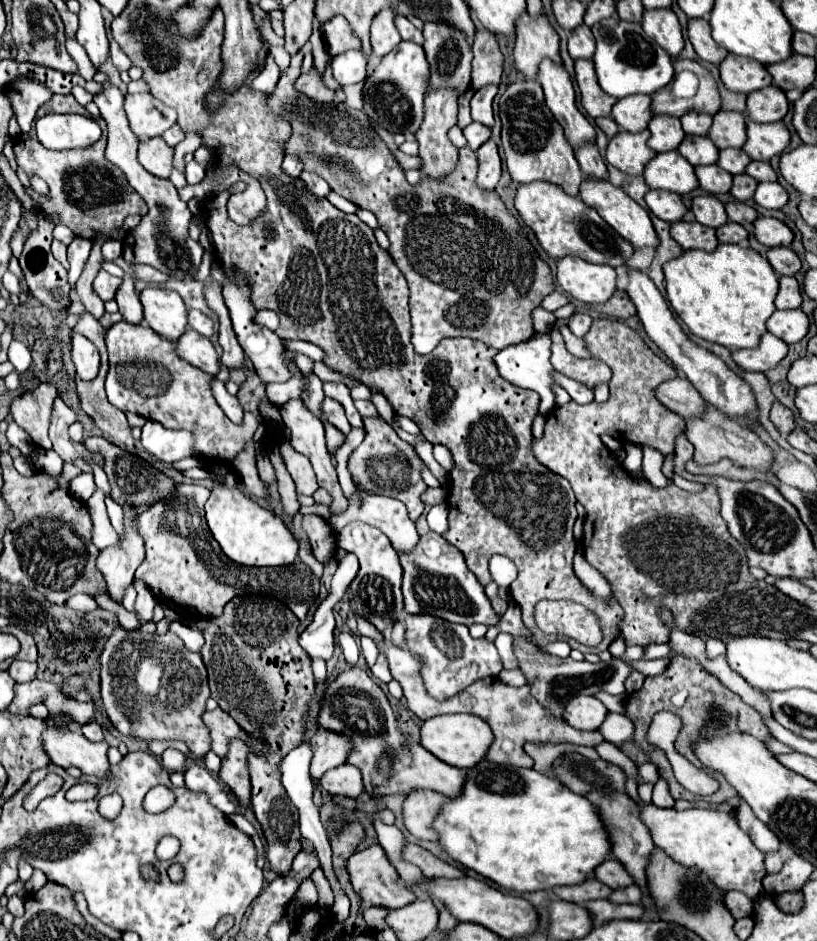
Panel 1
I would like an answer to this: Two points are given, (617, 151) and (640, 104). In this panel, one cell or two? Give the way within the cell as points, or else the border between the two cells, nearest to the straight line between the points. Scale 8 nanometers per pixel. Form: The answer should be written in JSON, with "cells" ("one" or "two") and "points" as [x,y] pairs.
{"cells":"two","points":[[619,129],[624,129],[631,133],[643,132],[644,130],[648,129]]}

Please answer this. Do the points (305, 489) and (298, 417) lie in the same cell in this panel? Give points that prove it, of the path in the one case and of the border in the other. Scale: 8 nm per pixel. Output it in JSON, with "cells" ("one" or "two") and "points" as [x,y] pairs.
{"cells":"two","points":[[289,441],[296,449],[296,452],[306,455],[310,459],[318,478],[318,486],[320,487]]}

